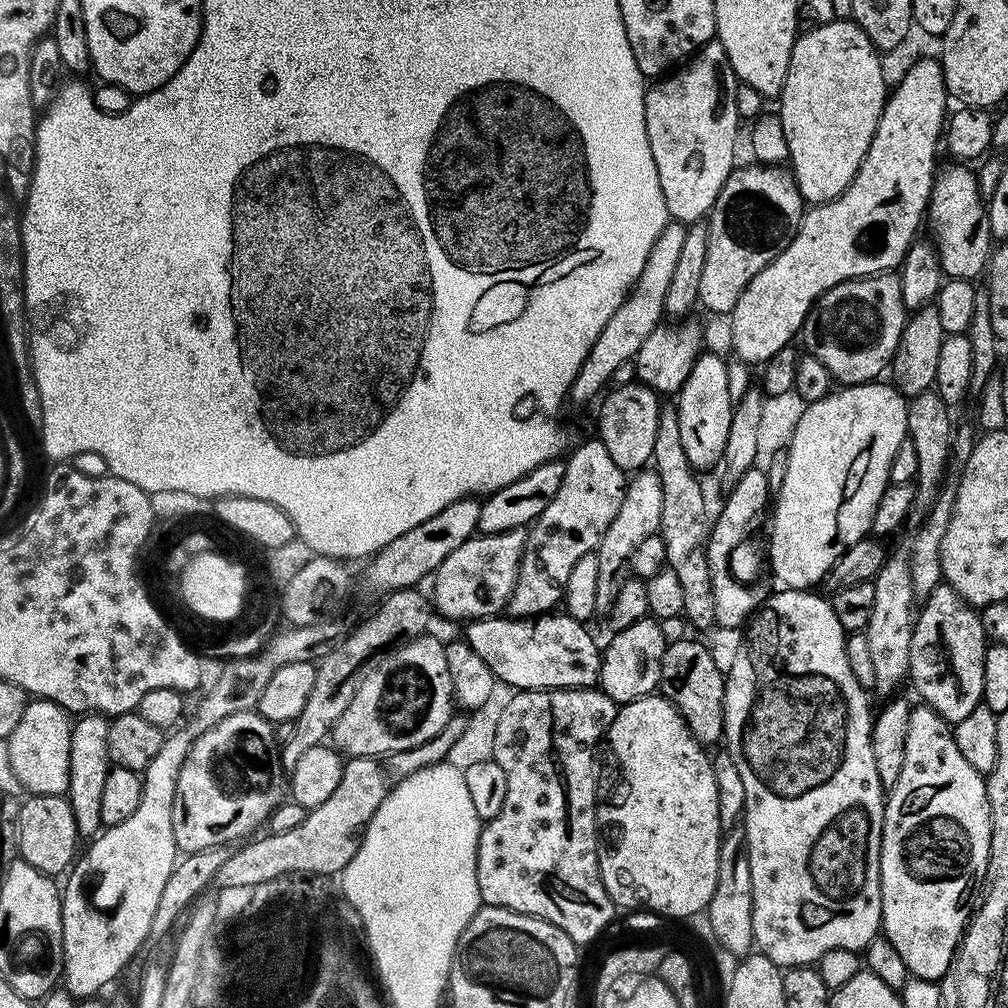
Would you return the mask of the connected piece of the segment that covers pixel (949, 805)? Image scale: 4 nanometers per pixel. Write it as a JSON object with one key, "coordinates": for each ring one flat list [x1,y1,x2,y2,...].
{"coordinates":[[916,706,912,709,910,726,906,736,906,759,902,765,902,774,898,782,887,793,884,805,884,825,882,826,882,838,880,839,880,897,882,898,882,914,880,915,880,927,883,939,898,950,898,958,906,962,909,973,913,977,935,982,942,981,944,976,951,973,960,941,964,939,966,925,970,919,970,911,964,904,964,895,968,887,976,880,976,875,987,873,988,857,992,855,992,815,990,814,990,802,988,801,988,785,985,777,966,758,962,758,962,750,958,750,955,731,948,721,943,720,934,709,927,706]]}

